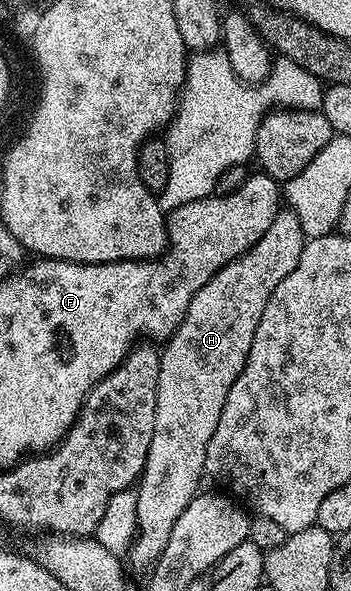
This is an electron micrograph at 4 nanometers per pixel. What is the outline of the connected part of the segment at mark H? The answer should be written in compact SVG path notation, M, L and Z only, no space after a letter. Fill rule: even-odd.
M281 209L274 224L266 228L266 236L262 236L262 240L258 240L242 256L223 266L196 293L194 300L190 300L190 308L184 314L182 324L172 333L171 338L163 343L156 389L154 436L150 440L150 452L144 465L144 473L140 475L134 490L136 533L132 545L126 551L126 562L131 569L133 566L134 569L145 572L152 570L166 548L174 522L201 489L200 477L203 479L206 474L204 465L210 436L214 436L214 428L218 428L226 396L246 364L250 344L254 344L254 332L258 332L258 320L262 320L262 311L266 308L266 300L270 300L270 296L274 296L274 288L278 288L278 284L282 284L282 280L286 280L286 276L294 272L304 251L305 241L302 224L298 224L298 216L294 216L292 210Z

